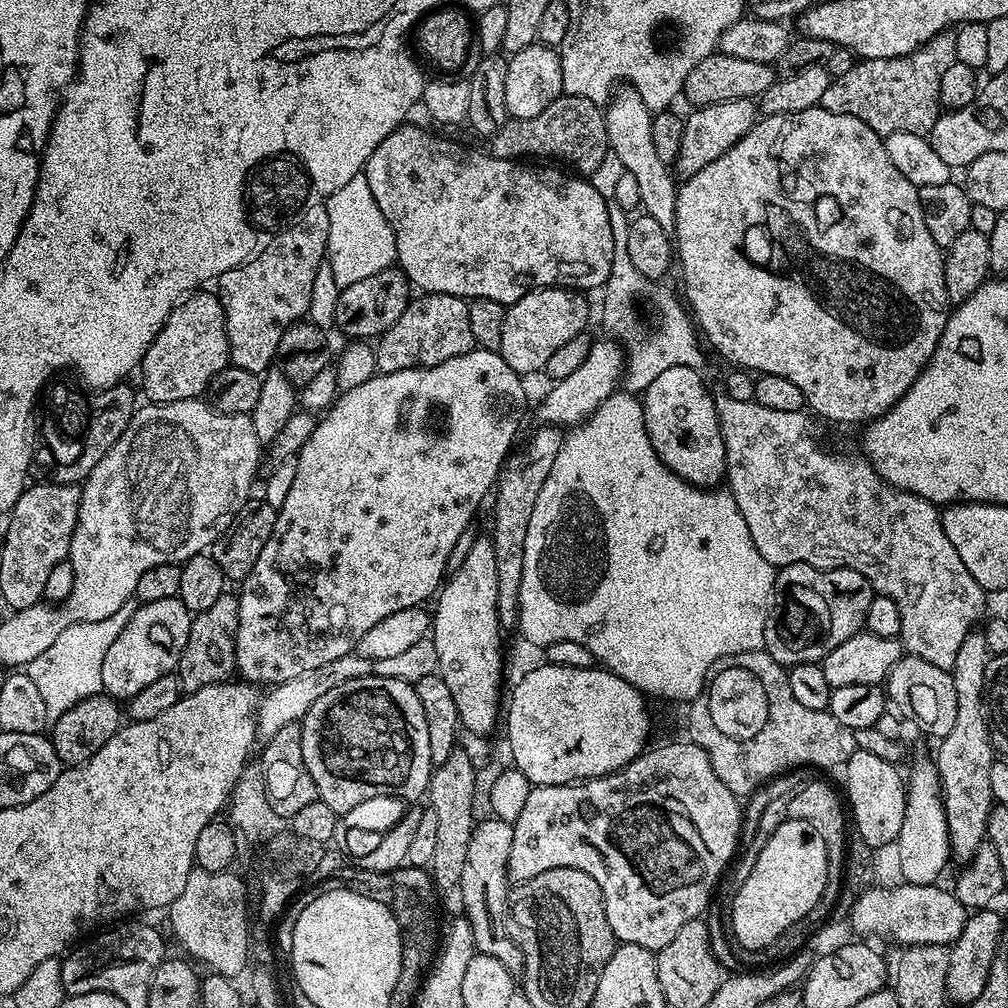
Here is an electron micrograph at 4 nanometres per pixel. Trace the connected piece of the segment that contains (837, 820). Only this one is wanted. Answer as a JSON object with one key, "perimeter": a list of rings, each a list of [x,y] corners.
{"perimeter":[[[812,780],[809,784],[801,786],[797,792],[790,795],[789,817],[793,820],[810,822],[818,834],[822,834],[822,842],[826,842],[826,854],[828,855],[828,884],[822,890],[822,898],[806,914],[804,920],[800,920],[790,930],[786,930],[777,940],[770,942],[770,946],[750,950],[740,948],[740,960],[744,966],[772,966],[777,962],[783,962],[796,955],[811,941],[812,935],[817,932],[822,924],[828,923],[830,917],[837,911],[836,903],[839,905],[844,891],[844,858],[846,855],[846,835],[844,836],[844,816],[846,820],[846,804],[840,796],[824,780]]]}

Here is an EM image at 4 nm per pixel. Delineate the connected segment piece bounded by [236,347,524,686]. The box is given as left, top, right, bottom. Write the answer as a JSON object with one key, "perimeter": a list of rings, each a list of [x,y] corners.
{"perimeter":[[[475,347],[471,352],[450,358],[438,366],[380,372],[362,382],[362,386],[343,389],[337,395],[331,407],[317,419],[314,434],[304,443],[300,455],[296,457],[298,474],[290,485],[290,494],[286,494],[286,502],[282,502],[276,513],[270,542],[262,546],[262,554],[258,554],[254,570],[250,570],[250,574],[239,585],[236,672],[241,681],[253,686],[275,686],[290,678],[298,678],[298,674],[306,674],[306,670],[318,670],[318,666],[326,666],[326,662],[334,662],[334,658],[349,655],[353,637],[364,633],[380,619],[397,614],[400,610],[423,605],[423,600],[431,601],[437,595],[449,571],[452,551],[458,538],[469,531],[468,523],[472,515],[487,496],[489,499],[500,470],[513,451],[512,443],[516,440],[516,431],[524,416],[524,384],[520,380],[523,380],[521,373],[510,370],[499,351],[491,352]]]}

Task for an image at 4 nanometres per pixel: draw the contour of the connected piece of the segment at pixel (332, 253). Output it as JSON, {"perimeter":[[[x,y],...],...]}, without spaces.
{"perimeter":[[[364,175],[350,178],[342,190],[334,190],[326,207],[330,222],[326,268],[332,271],[337,289],[354,286],[354,282],[362,282],[362,278],[370,278],[370,274],[378,274],[378,270],[386,270],[397,263],[394,230],[378,208],[370,192],[370,182]]]}

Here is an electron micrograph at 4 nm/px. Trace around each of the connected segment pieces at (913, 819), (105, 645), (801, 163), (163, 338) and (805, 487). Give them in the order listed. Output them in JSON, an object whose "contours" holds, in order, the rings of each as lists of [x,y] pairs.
{"contours":[[[[931,759],[920,760],[912,768],[912,777],[906,780],[906,814],[898,841],[900,872],[909,884],[935,884],[940,880],[944,867],[950,864],[952,847],[946,826],[944,804],[940,800],[940,775]]],[[[125,606],[118,614],[110,614],[110,618],[102,618],[102,622],[78,622],[66,626],[54,642],[43,654],[38,654],[34,662],[26,666],[26,673],[35,689],[46,704],[49,717],[60,716],[70,706],[82,702],[87,696],[98,696],[102,692],[102,662],[110,646],[114,646],[114,638],[122,634],[128,619],[132,617],[133,609]]],[[[819,106],[810,110],[802,110],[798,114],[786,114],[785,116],[774,114],[757,119],[755,126],[741,140],[734,142],[734,146],[730,146],[730,150],[726,150],[714,162],[710,162],[710,166],[702,166],[702,170],[698,170],[698,174],[687,177],[677,187],[674,252],[678,257],[678,268],[680,264],[680,272],[684,275],[685,297],[683,296],[683,299],[690,309],[691,319],[694,321],[695,327],[702,333],[703,339],[705,341],[708,339],[716,347],[717,354],[725,356],[737,369],[747,370],[752,374],[790,378],[790,382],[794,382],[794,386],[798,386],[798,390],[802,390],[807,407],[817,417],[820,415],[822,419],[833,420],[836,424],[864,426],[880,416],[885,416],[902,399],[906,390],[910,390],[910,386],[916,381],[920,371],[930,362],[950,315],[950,301],[946,294],[946,278],[944,277],[944,252],[938,246],[938,242],[934,242],[934,238],[930,238],[930,230],[926,230],[926,218],[922,218],[922,206],[920,205],[920,189],[915,188],[910,182],[910,178],[905,178],[894,167],[894,162],[890,162],[890,154],[886,154],[884,137],[879,136],[874,130],[870,130],[870,126],[866,126],[866,122],[862,122],[862,118],[854,118],[850,114],[834,114]]],[[[197,290],[177,304],[146,350],[138,369],[138,376],[144,379],[145,401],[169,404],[203,397],[214,377],[223,368],[229,367],[224,307],[220,305],[219,295],[215,291],[208,291]]],[[[727,394],[717,395],[715,401],[720,433],[724,443],[726,488],[731,492],[742,518],[746,518],[746,526],[750,526],[750,538],[754,538],[754,546],[758,546],[758,554],[762,554],[762,558],[766,558],[766,562],[770,562],[773,566],[809,564],[815,568],[853,568],[858,570],[858,574],[862,574],[868,579],[875,595],[894,598],[898,612],[902,614],[902,630],[898,638],[904,643],[905,653],[922,662],[931,662],[933,666],[951,670],[954,660],[958,658],[958,650],[961,649],[962,642],[966,642],[968,635],[985,619],[984,599],[986,599],[986,593],[982,586],[978,586],[978,582],[974,582],[974,574],[970,574],[970,570],[966,570],[962,558],[958,558],[958,550],[954,550],[950,538],[946,538],[946,530],[940,521],[941,509],[937,505],[931,504],[926,498],[915,496],[913,492],[903,492],[900,488],[886,483],[872,469],[871,464],[863,455],[843,456],[840,452],[827,452],[820,445],[819,438],[812,433],[813,417],[807,411],[770,410],[770,406],[757,404],[755,399],[730,398]]]]}

